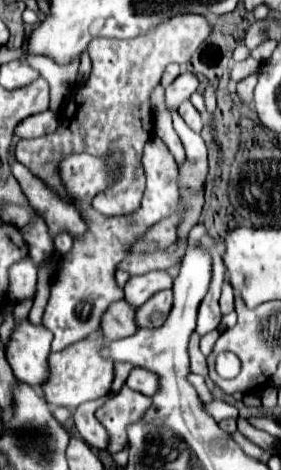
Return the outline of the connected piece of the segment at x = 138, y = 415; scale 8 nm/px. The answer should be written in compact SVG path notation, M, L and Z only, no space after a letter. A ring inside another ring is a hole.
M123 386L111 400L107 400L95 412L97 420L109 432L111 444L107 450L111 454L117 454L119 450L127 448L127 426L139 422L143 418L145 410L149 410L149 408L151 408L151 398Z

